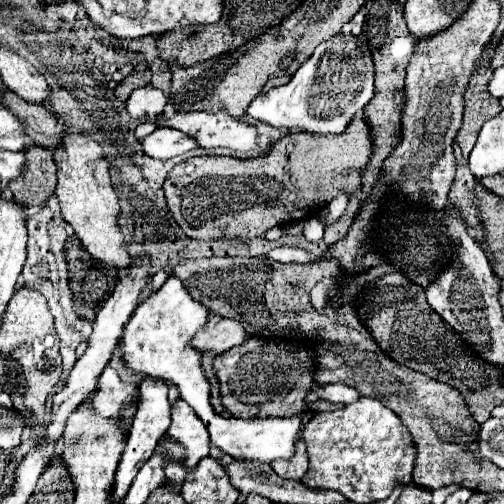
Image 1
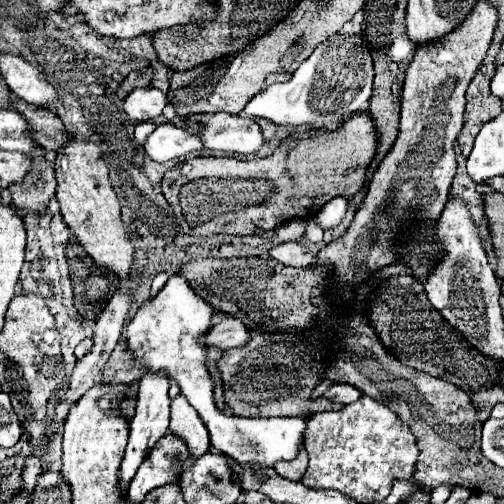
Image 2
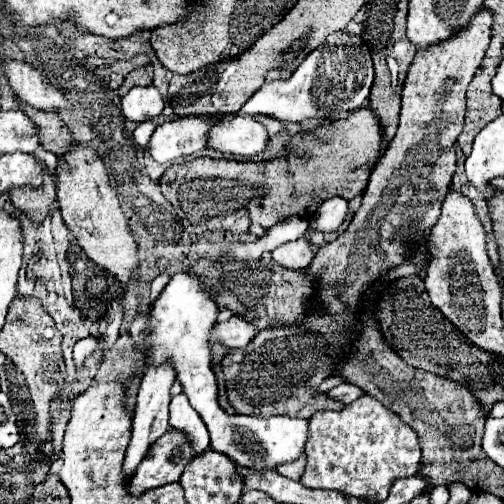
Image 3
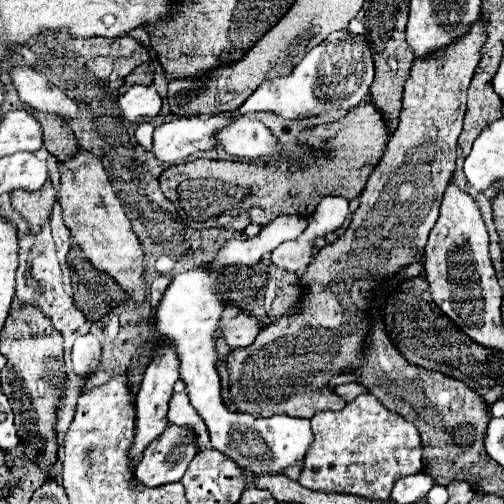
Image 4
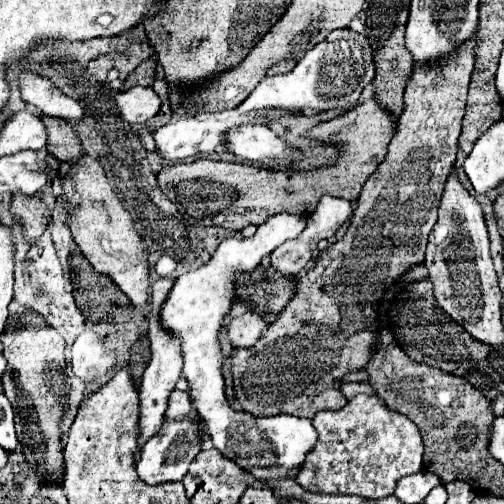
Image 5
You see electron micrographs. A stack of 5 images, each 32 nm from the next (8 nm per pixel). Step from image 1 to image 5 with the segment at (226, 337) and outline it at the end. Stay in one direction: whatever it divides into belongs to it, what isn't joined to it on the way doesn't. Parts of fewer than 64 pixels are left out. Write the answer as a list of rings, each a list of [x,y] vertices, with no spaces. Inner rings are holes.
[[[246,312],[240,318],[234,318],[228,324],[228,338],[232,342],[232,346],[242,346],[242,348],[250,348],[258,342],[258,338],[264,334],[264,330],[268,330],[270,322],[274,320],[274,316],[270,312]]]

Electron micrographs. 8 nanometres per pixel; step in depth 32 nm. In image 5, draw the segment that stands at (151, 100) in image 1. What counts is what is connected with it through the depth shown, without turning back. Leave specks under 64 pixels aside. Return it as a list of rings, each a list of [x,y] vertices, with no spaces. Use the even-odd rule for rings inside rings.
[[[132,86],[126,92],[118,92],[114,96],[114,102],[122,114],[122,118],[130,124],[146,124],[150,118],[154,118],[160,110],[160,98],[158,94],[148,86]]]

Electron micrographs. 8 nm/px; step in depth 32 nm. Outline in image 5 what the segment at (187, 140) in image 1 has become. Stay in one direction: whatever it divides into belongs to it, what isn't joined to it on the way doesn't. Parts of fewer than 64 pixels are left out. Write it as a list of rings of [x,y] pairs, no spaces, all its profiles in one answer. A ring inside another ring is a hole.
[[[224,110],[224,112],[214,112],[214,114],[196,114],[196,116],[180,116],[168,122],[166,126],[158,128],[154,132],[154,140],[158,146],[158,152],[164,158],[170,160],[186,160],[188,156],[196,154],[210,154],[218,152],[218,146],[228,146],[228,132],[240,124],[264,124],[268,126],[268,118],[264,116],[252,116],[252,114],[238,114],[234,110]]]

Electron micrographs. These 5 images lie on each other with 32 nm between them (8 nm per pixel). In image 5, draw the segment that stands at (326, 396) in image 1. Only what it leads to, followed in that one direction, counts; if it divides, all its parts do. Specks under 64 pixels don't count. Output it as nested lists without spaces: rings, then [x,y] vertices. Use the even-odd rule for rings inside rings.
[[[348,382],[348,384],[342,384],[342,392],[344,392],[346,398],[354,398],[356,394],[376,396],[376,390],[368,382]]]

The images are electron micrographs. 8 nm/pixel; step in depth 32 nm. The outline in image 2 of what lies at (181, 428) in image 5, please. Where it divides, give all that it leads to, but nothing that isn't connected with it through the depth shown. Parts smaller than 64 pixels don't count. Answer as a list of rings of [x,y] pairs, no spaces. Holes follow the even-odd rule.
[[[166,434],[162,436],[158,442],[156,442],[156,448],[152,448],[152,452],[148,454],[148,460],[144,460],[144,464],[140,464],[136,476],[132,478],[132,484],[128,488],[128,500],[132,502],[142,502],[144,496],[158,488],[158,486],[164,486],[164,484],[170,484],[172,482],[172,472],[176,472],[176,468],[182,470],[184,462],[190,458],[190,450],[186,446],[186,442],[176,436],[176,434]]]

